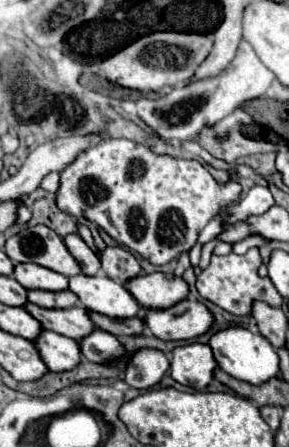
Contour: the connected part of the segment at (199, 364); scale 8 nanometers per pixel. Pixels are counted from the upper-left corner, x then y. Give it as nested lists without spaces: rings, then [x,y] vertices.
[[[189,343],[173,349],[169,375],[191,389],[205,389],[213,379],[213,369],[217,367],[211,347],[203,343]]]

